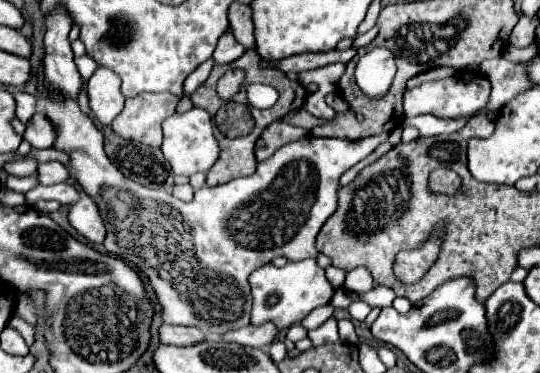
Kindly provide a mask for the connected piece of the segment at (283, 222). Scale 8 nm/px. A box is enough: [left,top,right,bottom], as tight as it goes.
[38,68,402,334]

